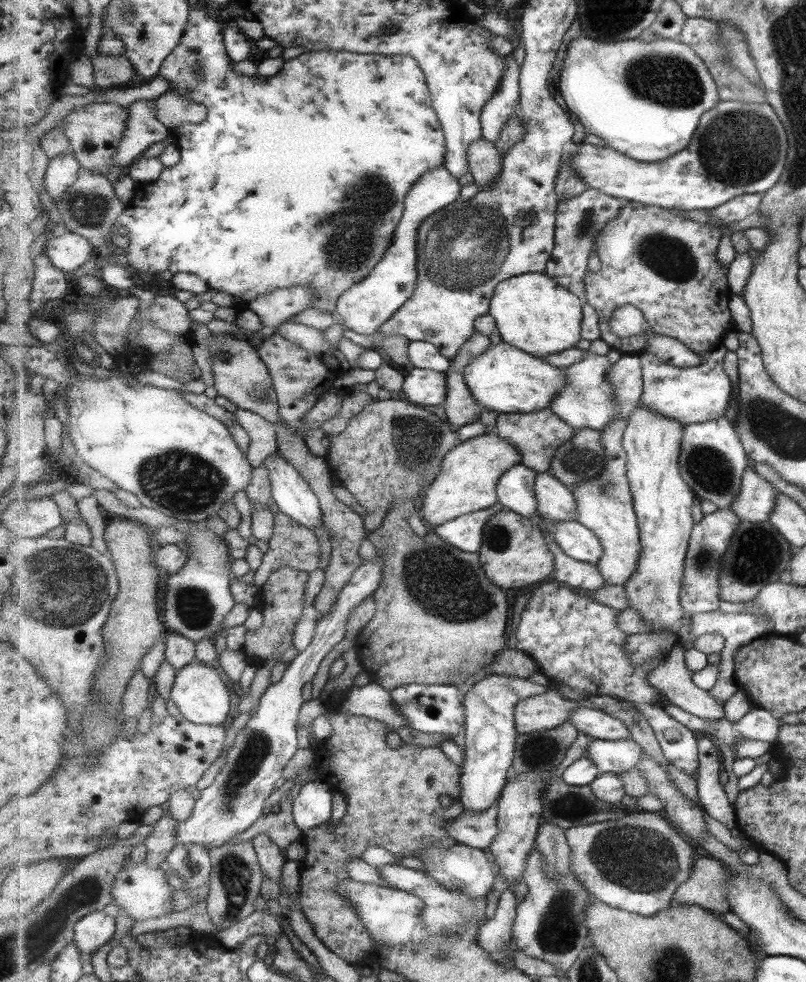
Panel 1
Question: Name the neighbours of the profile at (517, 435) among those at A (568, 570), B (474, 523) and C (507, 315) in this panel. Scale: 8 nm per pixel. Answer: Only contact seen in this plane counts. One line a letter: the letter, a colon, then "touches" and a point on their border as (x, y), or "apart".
A: apart
B: apart
C: apart

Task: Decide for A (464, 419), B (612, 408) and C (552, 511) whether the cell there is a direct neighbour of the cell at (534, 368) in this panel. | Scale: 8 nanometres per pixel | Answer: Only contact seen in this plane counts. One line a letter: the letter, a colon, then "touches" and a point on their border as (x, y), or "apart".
A: touches (472, 391)
B: touches (561, 390)
C: apart

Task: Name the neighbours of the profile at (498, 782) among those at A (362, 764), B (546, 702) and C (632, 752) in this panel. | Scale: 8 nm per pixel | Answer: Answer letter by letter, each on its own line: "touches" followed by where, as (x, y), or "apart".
A: touches (460, 791)
B: touches (520, 702)
C: apart

